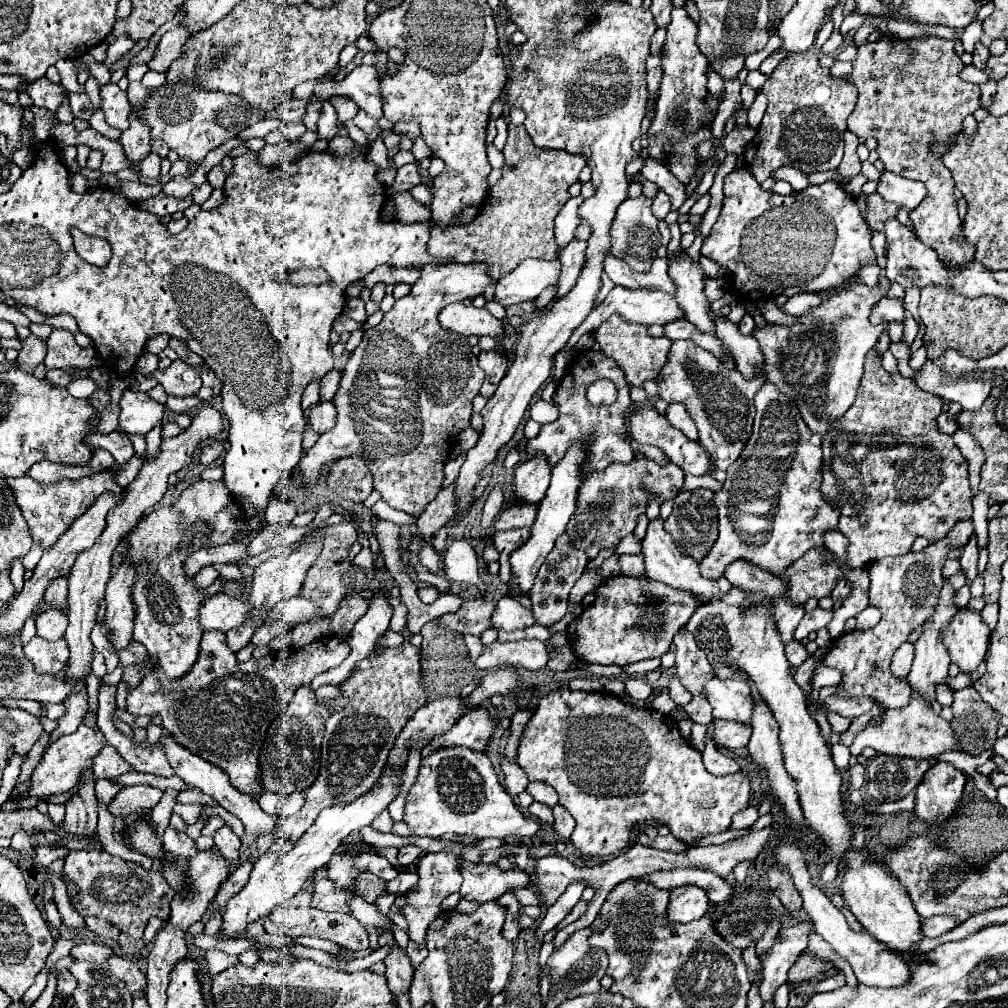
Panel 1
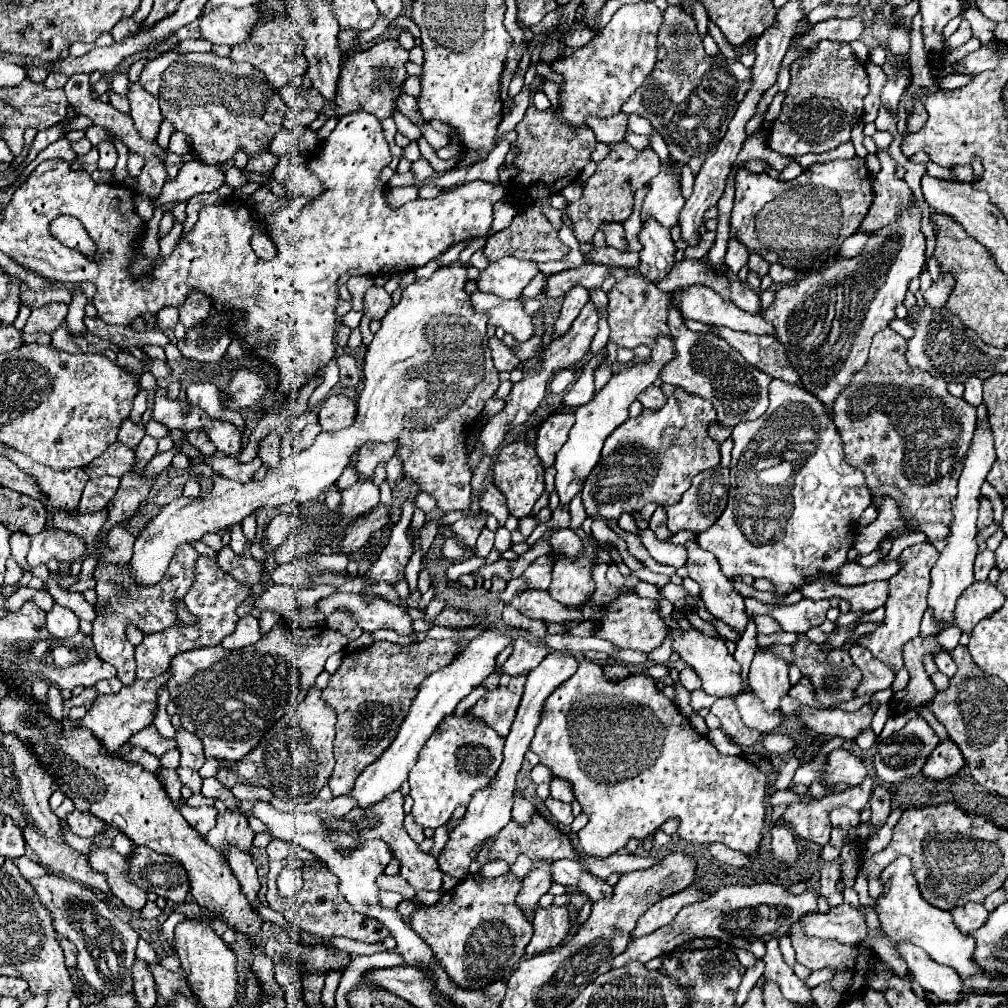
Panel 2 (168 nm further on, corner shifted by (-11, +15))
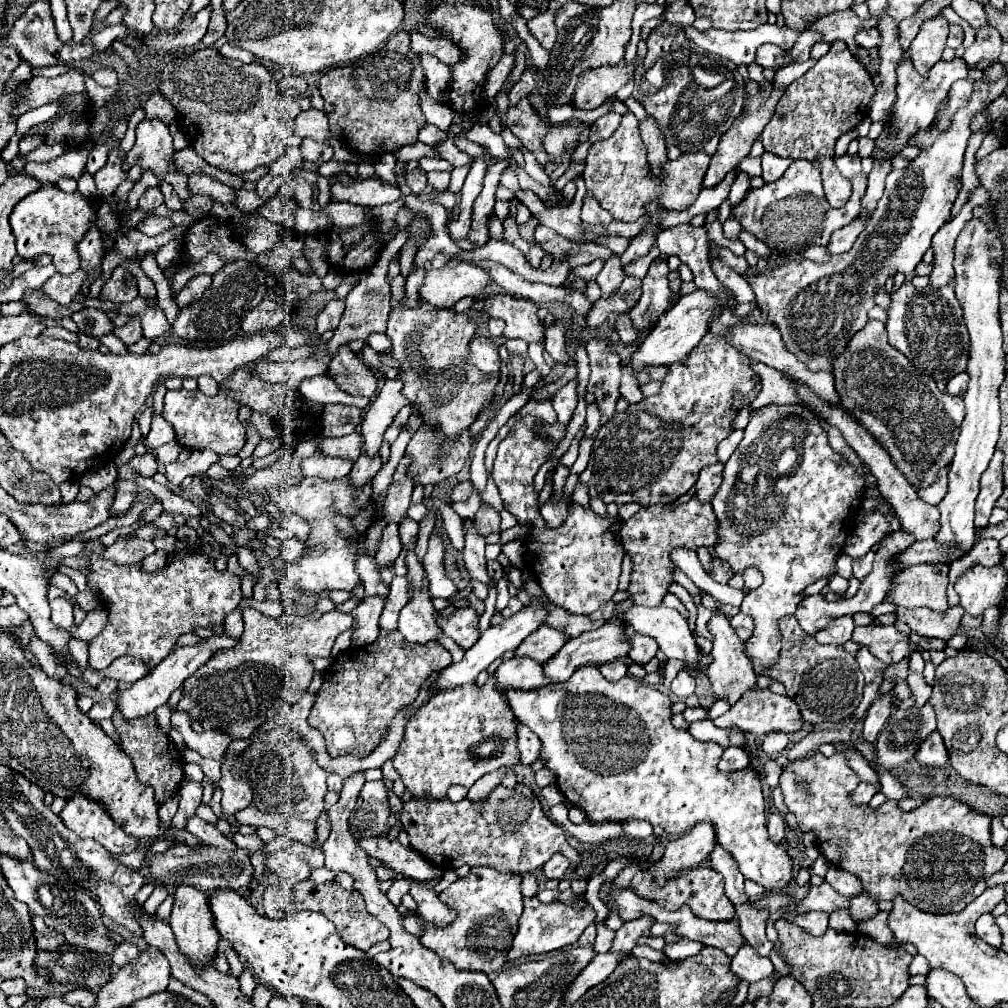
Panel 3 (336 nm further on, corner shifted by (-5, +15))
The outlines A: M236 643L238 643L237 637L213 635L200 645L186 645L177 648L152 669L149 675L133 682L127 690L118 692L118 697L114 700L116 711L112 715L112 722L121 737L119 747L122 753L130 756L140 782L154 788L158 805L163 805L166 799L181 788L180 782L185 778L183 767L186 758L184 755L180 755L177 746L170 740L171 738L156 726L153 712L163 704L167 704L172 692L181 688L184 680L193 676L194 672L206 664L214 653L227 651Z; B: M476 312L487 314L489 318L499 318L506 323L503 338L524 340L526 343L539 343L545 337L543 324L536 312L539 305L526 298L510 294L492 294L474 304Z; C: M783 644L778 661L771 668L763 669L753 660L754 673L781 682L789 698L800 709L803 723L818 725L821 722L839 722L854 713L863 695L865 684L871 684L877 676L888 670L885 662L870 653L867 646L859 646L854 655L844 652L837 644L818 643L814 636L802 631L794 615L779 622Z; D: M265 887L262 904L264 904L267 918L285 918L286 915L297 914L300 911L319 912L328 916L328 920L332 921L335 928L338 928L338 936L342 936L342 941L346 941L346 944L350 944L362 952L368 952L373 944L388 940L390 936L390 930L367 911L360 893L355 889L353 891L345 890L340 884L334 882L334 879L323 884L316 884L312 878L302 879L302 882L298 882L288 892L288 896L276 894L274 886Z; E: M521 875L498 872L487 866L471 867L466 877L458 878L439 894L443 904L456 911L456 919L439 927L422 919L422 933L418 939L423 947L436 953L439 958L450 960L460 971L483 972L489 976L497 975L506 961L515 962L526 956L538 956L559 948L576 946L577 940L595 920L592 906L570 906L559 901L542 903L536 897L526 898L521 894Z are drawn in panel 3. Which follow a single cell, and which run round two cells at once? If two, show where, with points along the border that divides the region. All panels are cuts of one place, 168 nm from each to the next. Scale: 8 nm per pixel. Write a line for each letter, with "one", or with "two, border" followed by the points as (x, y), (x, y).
A: two, border (116, 711), (126, 720), (152, 713)
B: one
C: two, border (853, 655), (858, 669), (865, 683)
D: one
E: two, border (523, 897), (522, 912), (518, 920), (517, 932), (513, 936), (506, 952), (507, 960)

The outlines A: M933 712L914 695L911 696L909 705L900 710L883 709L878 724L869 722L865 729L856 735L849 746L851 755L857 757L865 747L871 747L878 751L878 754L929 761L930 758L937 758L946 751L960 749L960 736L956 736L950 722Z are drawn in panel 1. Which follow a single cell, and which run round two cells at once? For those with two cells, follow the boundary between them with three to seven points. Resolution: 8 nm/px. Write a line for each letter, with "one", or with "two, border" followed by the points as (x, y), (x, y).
A: one

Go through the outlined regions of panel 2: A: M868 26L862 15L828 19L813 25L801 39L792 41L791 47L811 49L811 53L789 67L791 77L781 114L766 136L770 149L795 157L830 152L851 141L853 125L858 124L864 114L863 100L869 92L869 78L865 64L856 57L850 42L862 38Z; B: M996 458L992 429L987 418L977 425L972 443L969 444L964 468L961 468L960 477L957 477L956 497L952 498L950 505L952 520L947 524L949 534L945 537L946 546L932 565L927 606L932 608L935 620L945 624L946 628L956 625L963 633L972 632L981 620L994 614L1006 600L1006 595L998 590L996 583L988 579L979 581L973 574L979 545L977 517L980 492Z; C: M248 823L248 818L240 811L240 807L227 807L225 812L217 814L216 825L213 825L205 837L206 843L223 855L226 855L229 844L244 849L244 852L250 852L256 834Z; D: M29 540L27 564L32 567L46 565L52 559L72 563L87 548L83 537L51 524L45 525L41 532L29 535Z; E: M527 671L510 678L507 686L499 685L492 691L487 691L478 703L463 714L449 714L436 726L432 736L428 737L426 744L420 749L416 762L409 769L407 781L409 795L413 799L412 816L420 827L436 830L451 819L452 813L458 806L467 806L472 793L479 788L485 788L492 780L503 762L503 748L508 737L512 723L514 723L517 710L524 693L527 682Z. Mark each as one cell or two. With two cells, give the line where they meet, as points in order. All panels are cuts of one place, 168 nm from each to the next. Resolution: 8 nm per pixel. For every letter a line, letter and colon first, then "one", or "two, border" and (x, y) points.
A: two, border (849, 43), (847, 41), (824, 38), (811, 49)
B: two, border (974, 578), (959, 594), (955, 602), (953, 609), (955, 624)
C: one
D: one
E: two, border (468, 710), (471, 715), (482, 718), (504, 739)

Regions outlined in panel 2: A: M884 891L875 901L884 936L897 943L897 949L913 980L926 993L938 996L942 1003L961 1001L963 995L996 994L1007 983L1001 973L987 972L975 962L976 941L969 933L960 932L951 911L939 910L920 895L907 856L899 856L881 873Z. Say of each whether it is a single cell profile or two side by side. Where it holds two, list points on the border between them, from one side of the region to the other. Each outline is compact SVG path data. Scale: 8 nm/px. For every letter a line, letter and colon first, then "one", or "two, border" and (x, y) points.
A: two, border (897, 943), (901, 941), (914, 943), (935, 961), (950, 966), (961, 979), (965, 994)

